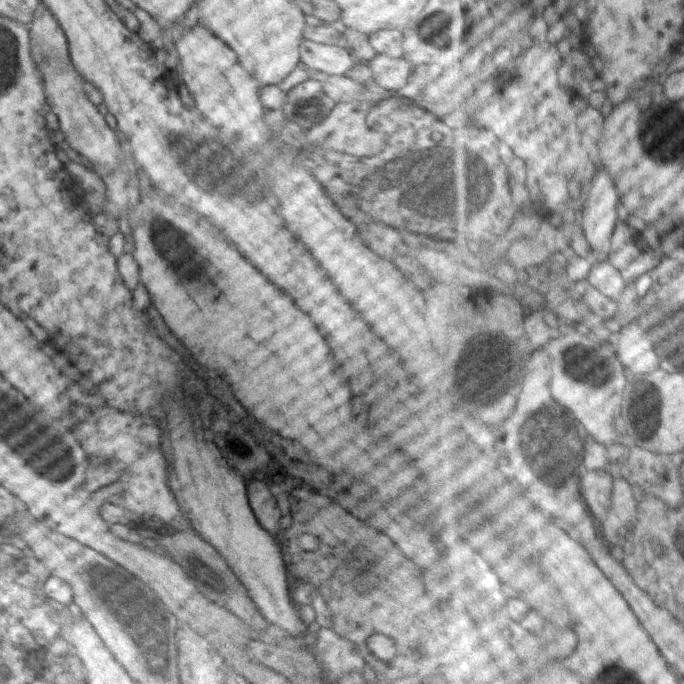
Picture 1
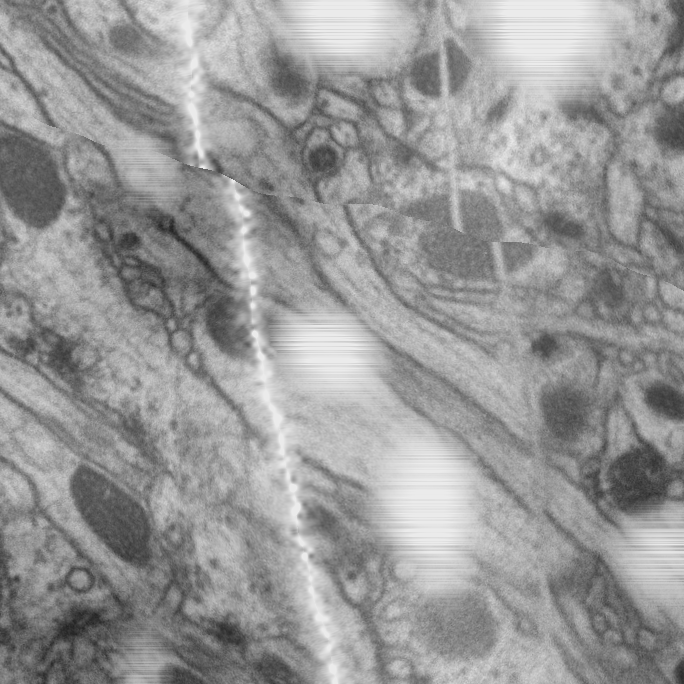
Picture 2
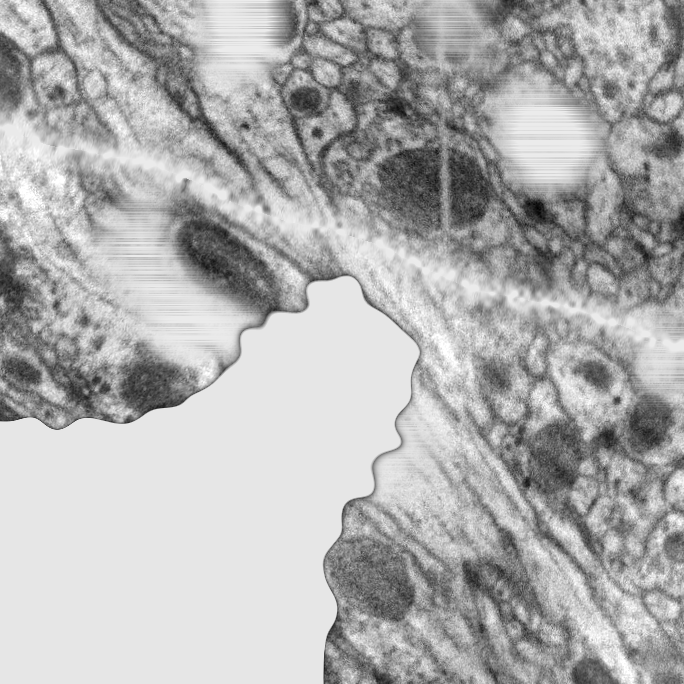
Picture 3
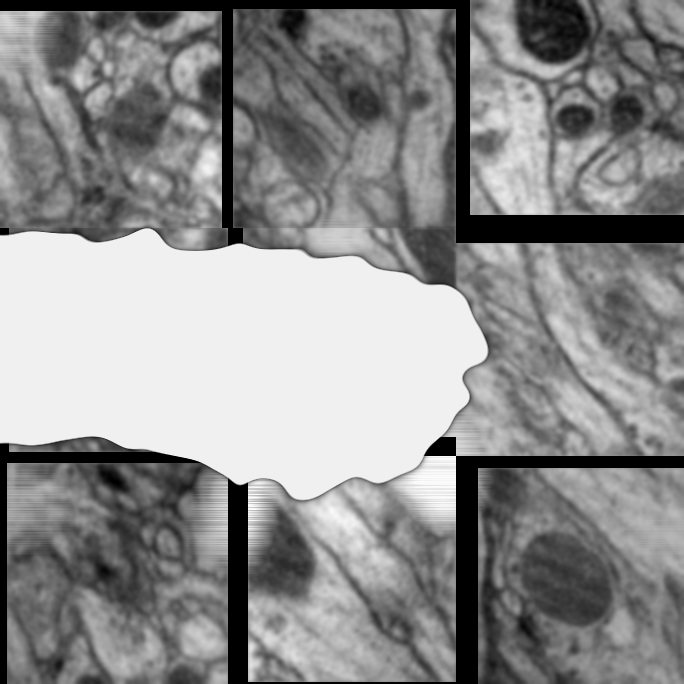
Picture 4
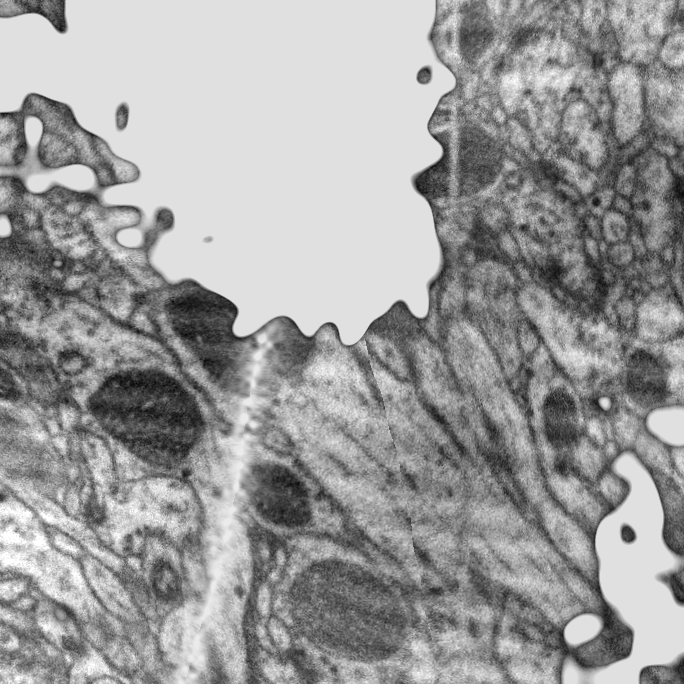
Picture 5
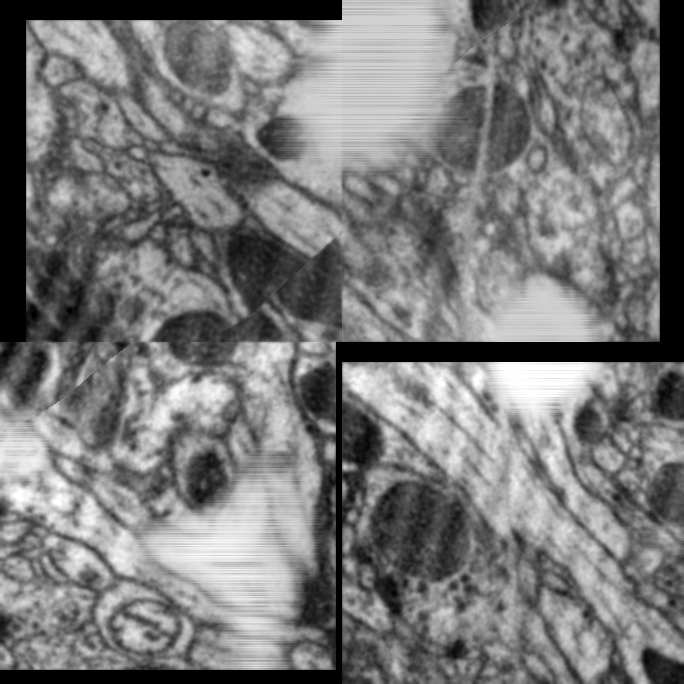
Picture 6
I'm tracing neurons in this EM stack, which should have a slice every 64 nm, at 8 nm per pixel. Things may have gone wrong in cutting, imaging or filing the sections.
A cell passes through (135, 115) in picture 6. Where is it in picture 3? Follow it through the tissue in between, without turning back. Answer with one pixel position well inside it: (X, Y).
(54, 78)

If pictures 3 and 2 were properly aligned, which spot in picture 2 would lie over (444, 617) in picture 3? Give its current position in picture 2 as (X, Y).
(533, 644)

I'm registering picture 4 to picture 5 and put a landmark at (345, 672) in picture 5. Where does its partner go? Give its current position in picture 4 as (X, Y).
(563, 637)

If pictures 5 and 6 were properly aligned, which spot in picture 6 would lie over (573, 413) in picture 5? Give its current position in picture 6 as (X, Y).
(601, 423)

